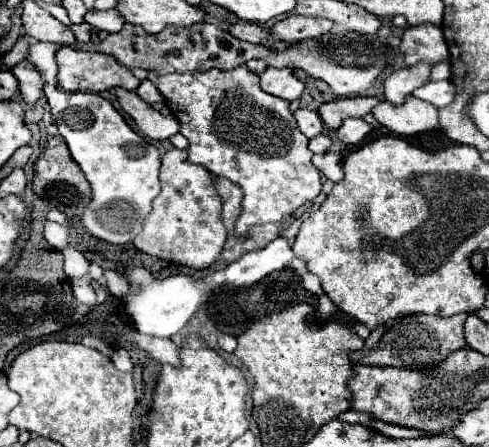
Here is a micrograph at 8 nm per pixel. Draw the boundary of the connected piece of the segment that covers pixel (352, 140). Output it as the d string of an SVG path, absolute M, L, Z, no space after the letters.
M345 119L343 125L337 129L337 137L345 145L357 145L369 131L371 125L365 123L363 119Z

